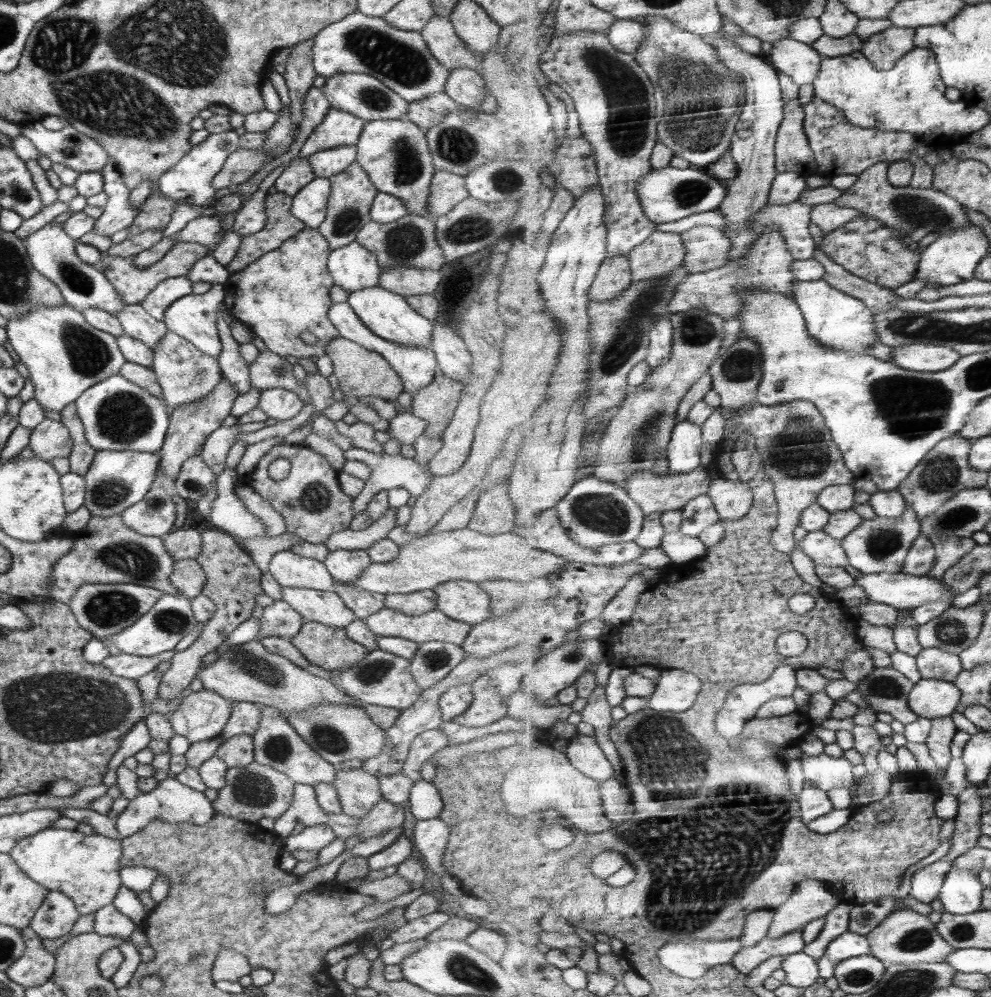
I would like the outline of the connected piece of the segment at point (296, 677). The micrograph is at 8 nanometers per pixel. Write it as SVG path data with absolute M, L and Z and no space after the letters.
M254 640L238 646L220 644L216 648L218 660L210 662L198 670L194 678L202 679L202 686L218 693L231 701L253 702L255 705L274 706L283 712L300 714L318 706L318 704L332 704L332 706L359 706L359 702L342 692L331 680L318 677L287 658L272 654L262 646L262 642Z

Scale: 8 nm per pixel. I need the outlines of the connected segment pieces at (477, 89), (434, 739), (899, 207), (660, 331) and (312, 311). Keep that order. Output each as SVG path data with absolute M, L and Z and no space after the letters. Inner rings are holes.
M451 69L444 92L460 106L473 108L480 106L484 102L484 96L489 93L484 82L485 78L479 69Z
M434 728L421 732L414 737L409 748L409 753L402 768L404 776L408 776L412 782L416 782L421 778L420 770L422 766L430 760L430 757L442 747L452 745L448 742L446 734L442 734L442 730Z
M892 162L875 164L865 173L859 175L859 179L852 187L846 190L844 196L836 200L836 204L846 208L856 208L864 212L866 217L880 221L892 230L898 230L906 242L920 242L928 233L946 236L948 233L958 232L958 229L966 228L973 224L968 209L963 202L946 194L946 192L932 188L918 188L915 186L896 186L889 179L889 168Z
M661 317L651 335L652 345L647 359L653 369L665 366L673 358L675 339L676 332L673 322Z
M305 226L278 249L263 254L244 269L229 275L223 284L226 312L244 323L273 354L298 360L323 357L328 342L339 334L328 317L333 303L330 290L335 286L327 268L329 254L326 238L317 228ZM304 332L316 336L314 346L300 338Z

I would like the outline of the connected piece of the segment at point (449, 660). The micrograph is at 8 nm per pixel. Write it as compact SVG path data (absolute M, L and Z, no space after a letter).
M422 642L409 660L410 674L414 682L426 690L440 682L465 658L464 649L452 642Z

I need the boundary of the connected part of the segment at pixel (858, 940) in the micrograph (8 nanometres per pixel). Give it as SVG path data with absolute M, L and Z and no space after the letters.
M850 930L846 934L842 934L837 940L834 940L830 948L828 948L828 953L819 960L821 976L825 979L832 978L832 976L836 976L838 965L841 962L872 954L872 944L867 936Z

